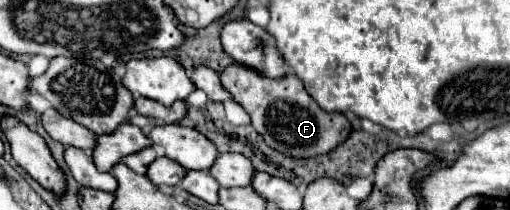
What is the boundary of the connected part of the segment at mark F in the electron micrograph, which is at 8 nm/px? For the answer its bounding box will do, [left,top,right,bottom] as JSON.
[221,64,349,158]

